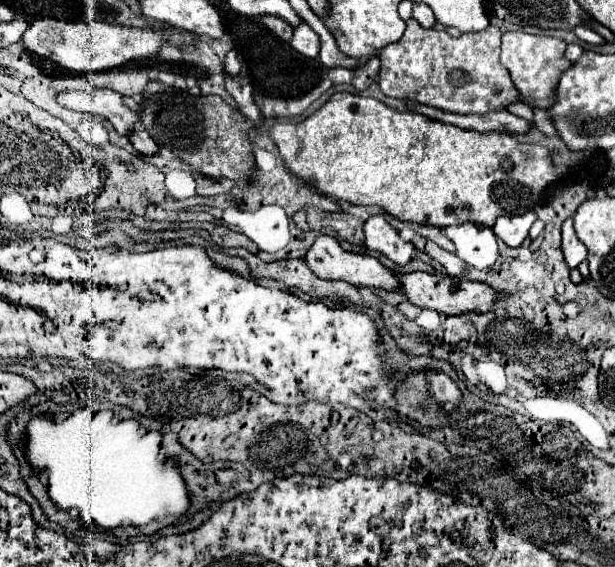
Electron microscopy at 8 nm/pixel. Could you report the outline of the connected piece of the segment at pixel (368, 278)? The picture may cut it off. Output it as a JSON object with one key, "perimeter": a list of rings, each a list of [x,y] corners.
{"perimeter":[[[318,236],[316,242],[312,244],[312,248],[306,254],[306,264],[310,266],[310,270],[324,280],[344,280],[352,286],[372,286],[372,288],[384,288],[388,292],[394,292],[400,288],[398,276],[388,270],[384,264],[378,262],[378,258],[368,256],[368,254],[352,254],[352,252],[344,252],[338,244],[336,238],[332,236]]]}

